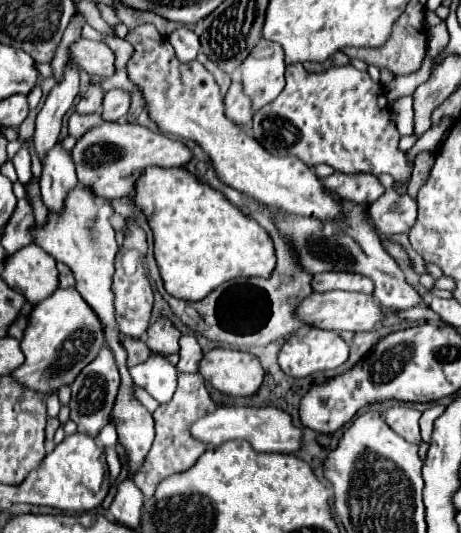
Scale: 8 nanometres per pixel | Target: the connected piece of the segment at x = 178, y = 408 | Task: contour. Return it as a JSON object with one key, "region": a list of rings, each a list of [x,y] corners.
{"region":[[[196,372],[196,374],[178,374],[178,388],[174,392],[174,398],[166,404],[160,404],[158,410],[152,414],[154,422],[156,422],[156,438],[154,444],[150,448],[150,456],[146,456],[146,464],[142,464],[142,468],[134,474],[134,482],[136,486],[144,492],[146,498],[150,498],[156,490],[156,486],[176,474],[176,472],[184,472],[190,466],[194,466],[194,462],[200,458],[200,454],[206,450],[206,444],[198,444],[196,440],[190,440],[186,436],[186,428],[198,418],[204,416],[206,412],[212,412],[216,408],[216,404],[212,402],[206,386],[204,386],[204,378]]]}

